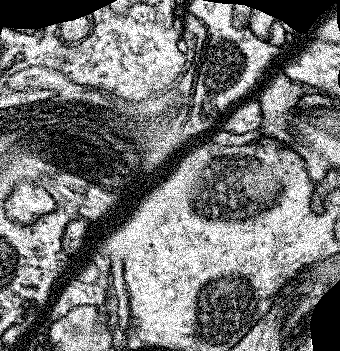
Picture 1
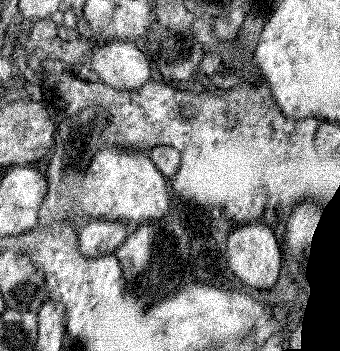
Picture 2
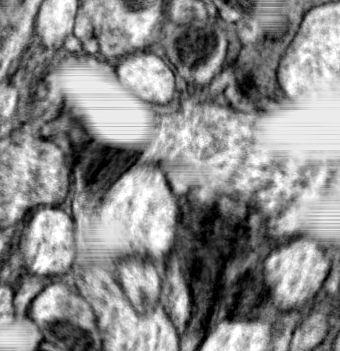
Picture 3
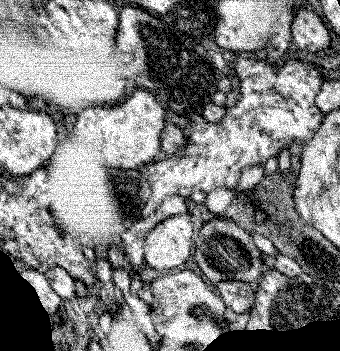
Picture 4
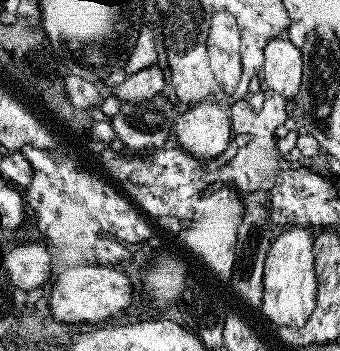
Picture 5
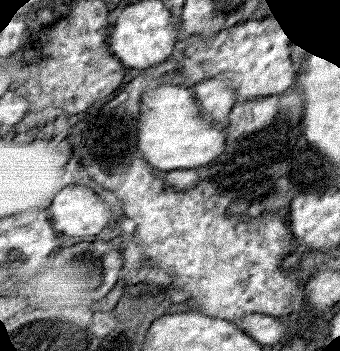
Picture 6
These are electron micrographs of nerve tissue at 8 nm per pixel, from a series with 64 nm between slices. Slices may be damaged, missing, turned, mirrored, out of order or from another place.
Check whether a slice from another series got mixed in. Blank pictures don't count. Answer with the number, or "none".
1

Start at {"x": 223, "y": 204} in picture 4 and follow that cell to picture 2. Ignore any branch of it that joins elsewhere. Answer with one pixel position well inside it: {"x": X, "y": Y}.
{"x": 210, "y": 64}

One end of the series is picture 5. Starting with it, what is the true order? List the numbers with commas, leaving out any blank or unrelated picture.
5, 2, 3, 6, 4

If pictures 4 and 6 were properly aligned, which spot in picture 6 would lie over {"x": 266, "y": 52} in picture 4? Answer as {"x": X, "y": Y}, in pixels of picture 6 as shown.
{"x": 293, "y": 252}

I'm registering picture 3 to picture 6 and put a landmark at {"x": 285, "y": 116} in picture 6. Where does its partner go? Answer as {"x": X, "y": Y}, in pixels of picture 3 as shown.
{"x": 197, "y": 322}

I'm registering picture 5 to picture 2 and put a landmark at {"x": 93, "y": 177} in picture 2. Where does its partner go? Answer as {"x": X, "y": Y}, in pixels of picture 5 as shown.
{"x": 229, "y": 249}

